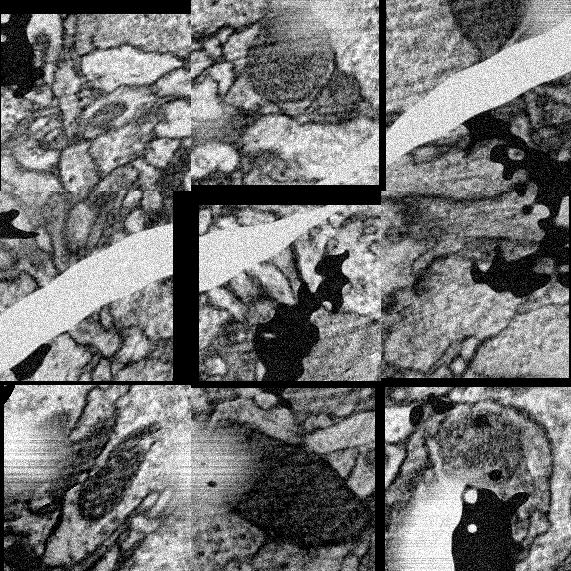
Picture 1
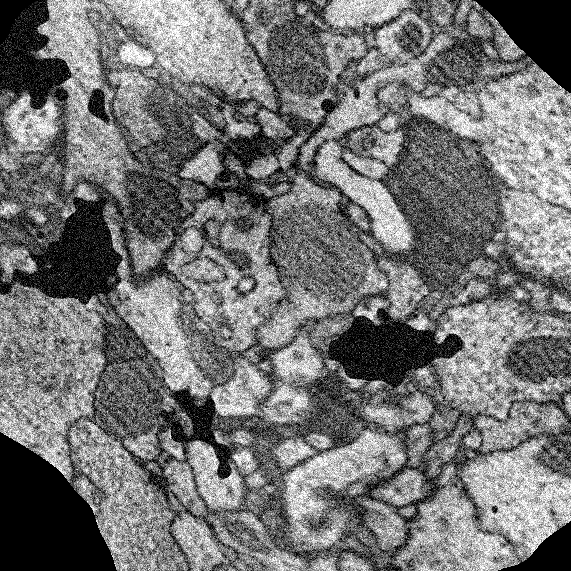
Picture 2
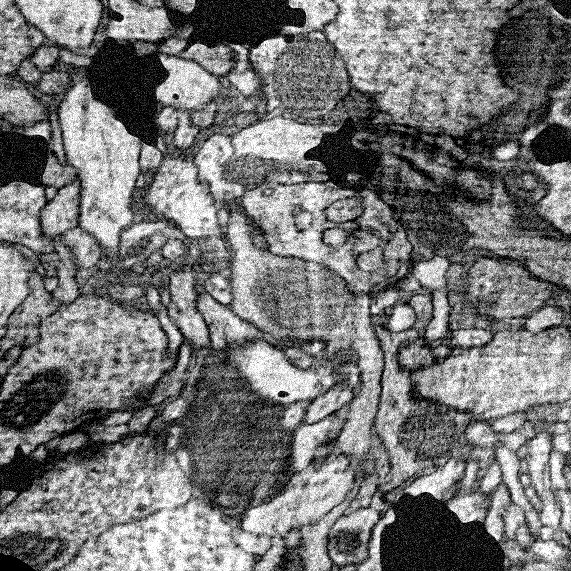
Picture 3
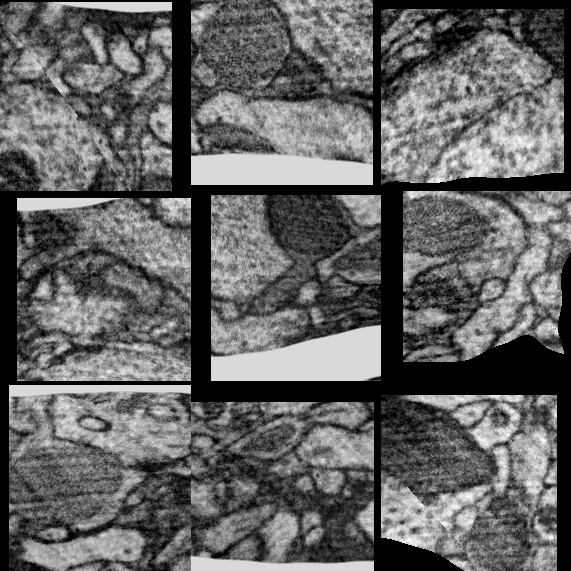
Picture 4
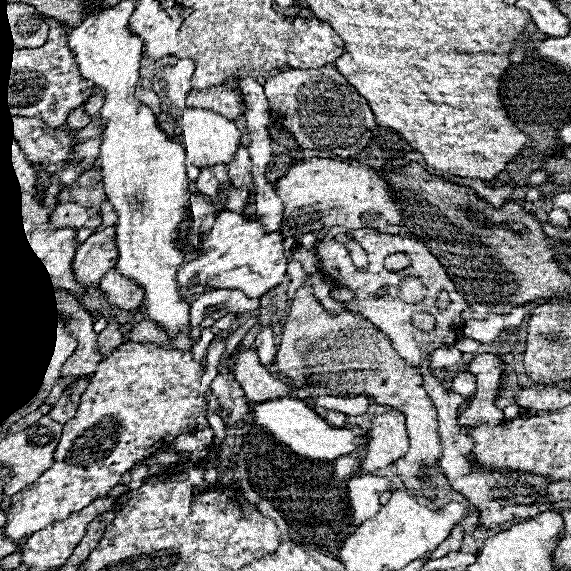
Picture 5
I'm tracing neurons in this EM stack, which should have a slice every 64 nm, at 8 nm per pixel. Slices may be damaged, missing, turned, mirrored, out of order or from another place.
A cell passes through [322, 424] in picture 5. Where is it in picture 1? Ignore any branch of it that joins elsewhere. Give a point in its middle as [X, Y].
[397, 423]

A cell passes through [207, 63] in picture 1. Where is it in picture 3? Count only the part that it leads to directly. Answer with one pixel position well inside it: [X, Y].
[217, 58]

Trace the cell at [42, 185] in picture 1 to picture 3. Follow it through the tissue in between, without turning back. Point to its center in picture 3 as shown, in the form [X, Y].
[8, 97]

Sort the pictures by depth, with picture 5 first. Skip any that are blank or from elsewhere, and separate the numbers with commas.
5, 3, 2, 4, 1

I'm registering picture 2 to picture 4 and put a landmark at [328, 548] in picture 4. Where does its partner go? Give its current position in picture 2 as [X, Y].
[321, 417]

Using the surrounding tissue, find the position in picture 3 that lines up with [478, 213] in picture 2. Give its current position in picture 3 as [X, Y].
[210, 452]

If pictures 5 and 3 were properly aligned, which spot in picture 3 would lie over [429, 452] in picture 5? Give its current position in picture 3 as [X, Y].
[368, 395]

